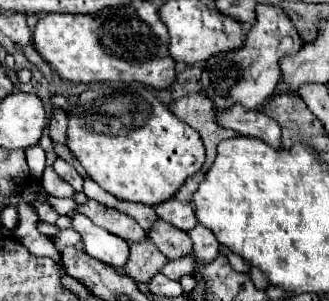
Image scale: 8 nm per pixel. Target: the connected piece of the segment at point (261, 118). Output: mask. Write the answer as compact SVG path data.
M234 103L230 109L216 111L216 121L240 135L258 137L274 149L280 147L280 125L262 111L246 111L240 103Z

